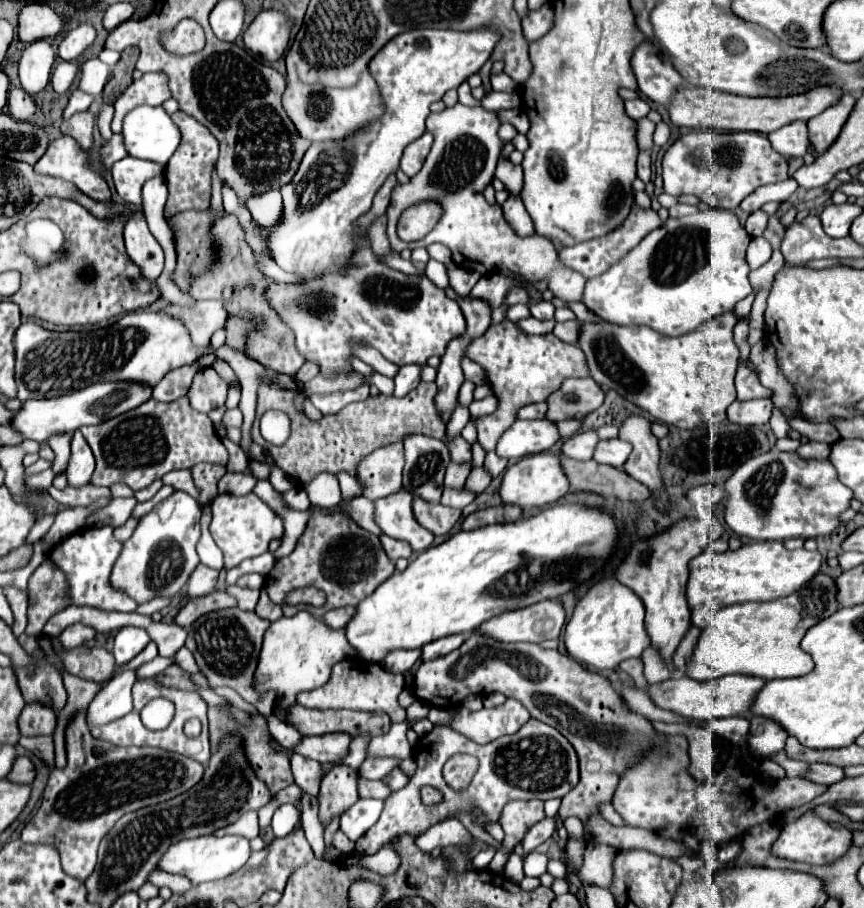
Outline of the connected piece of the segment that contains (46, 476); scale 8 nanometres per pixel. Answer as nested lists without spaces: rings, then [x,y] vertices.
[[[47,469],[47,471],[41,471],[41,473],[25,475],[23,479],[25,479],[25,485],[27,485],[27,487],[31,487],[31,489],[41,489],[41,491],[45,491],[45,489],[47,489],[47,487],[51,485],[53,477],[55,477],[55,473],[53,473],[51,469]]]

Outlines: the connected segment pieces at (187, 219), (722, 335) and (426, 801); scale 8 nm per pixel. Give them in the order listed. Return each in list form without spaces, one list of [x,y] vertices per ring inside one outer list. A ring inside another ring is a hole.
[[[183,211],[167,221],[173,231],[173,241],[177,249],[177,269],[173,271],[173,281],[181,291],[189,287],[191,275],[203,273],[213,259],[211,243],[211,211]]]
[[[733,309],[679,337],[659,335],[645,325],[581,323],[577,345],[585,353],[593,381],[615,389],[663,423],[695,429],[701,423],[723,423],[727,407],[735,401],[733,377],[739,359],[739,347],[733,339],[735,323]]]
[[[423,787],[421,789],[421,801],[423,801],[423,805],[439,805],[443,801],[443,797],[435,787]]]

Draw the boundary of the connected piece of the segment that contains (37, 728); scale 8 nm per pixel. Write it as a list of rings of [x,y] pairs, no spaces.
[[[41,701],[27,703],[19,715],[19,731],[21,735],[33,737],[39,733],[53,733],[57,727],[57,715],[49,705]]]

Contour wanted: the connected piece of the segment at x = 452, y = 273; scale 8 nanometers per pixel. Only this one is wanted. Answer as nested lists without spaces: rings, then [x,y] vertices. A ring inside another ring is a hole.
[[[447,265],[447,273],[449,273],[449,283],[451,283],[451,287],[453,287],[459,295],[463,295],[463,297],[469,295],[471,289],[475,287],[475,283],[477,283],[477,271]]]

